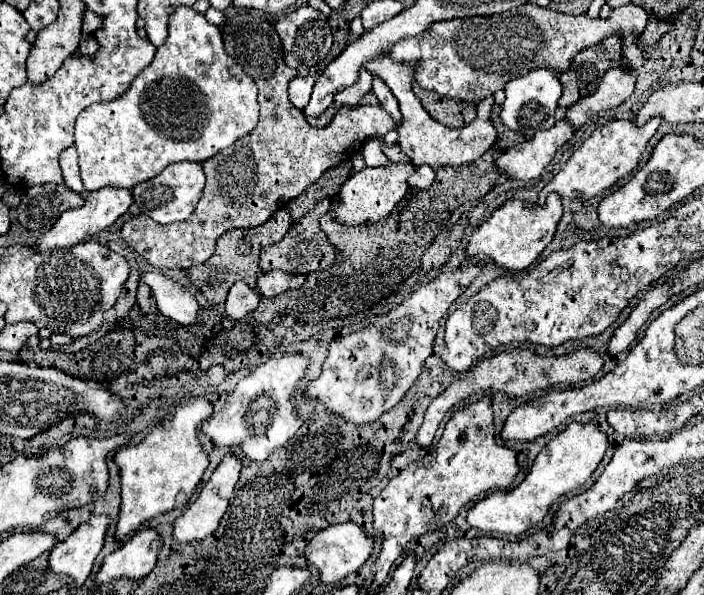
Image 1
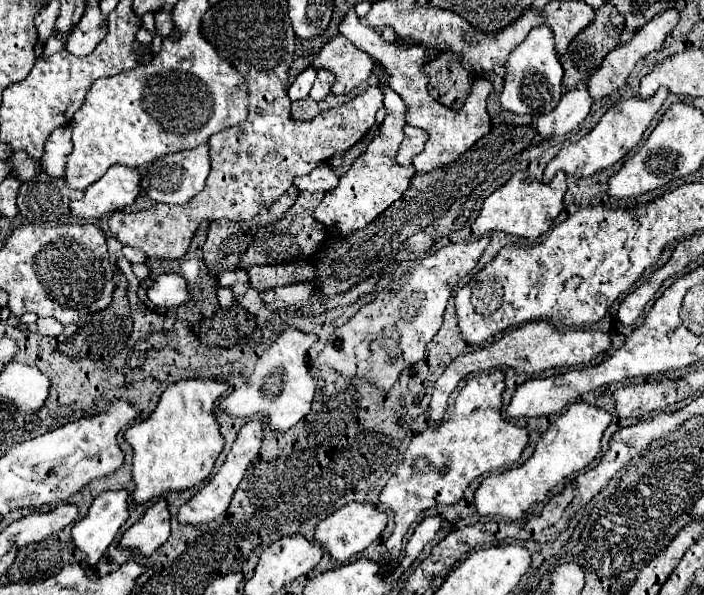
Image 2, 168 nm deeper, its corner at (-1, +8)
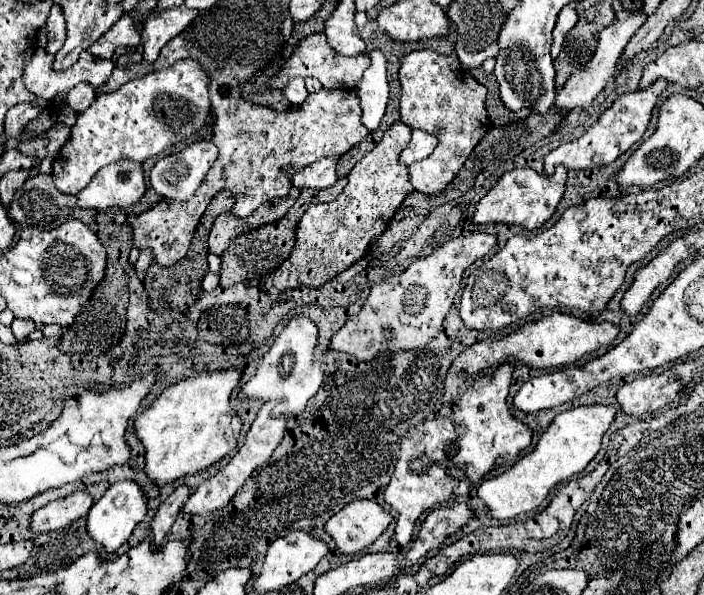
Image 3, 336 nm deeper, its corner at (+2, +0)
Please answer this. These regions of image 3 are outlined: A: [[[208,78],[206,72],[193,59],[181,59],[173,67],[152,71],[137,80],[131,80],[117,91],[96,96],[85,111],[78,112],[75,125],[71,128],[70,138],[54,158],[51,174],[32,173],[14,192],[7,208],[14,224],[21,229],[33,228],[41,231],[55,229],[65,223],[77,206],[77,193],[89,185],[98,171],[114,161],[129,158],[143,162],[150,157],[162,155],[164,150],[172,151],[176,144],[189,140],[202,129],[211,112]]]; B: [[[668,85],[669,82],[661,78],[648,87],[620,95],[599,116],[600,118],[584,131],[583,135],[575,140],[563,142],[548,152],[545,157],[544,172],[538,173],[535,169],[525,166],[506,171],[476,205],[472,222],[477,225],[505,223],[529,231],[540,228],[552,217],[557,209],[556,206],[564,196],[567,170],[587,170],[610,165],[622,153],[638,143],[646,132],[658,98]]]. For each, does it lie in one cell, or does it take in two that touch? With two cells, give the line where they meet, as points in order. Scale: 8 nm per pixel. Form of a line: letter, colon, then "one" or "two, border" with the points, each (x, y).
A: two, border (51, 174), (52, 182), (59, 190), (76, 196)
B: two, border (567, 169), (562, 164), (559, 164), (549, 175), (542, 172)

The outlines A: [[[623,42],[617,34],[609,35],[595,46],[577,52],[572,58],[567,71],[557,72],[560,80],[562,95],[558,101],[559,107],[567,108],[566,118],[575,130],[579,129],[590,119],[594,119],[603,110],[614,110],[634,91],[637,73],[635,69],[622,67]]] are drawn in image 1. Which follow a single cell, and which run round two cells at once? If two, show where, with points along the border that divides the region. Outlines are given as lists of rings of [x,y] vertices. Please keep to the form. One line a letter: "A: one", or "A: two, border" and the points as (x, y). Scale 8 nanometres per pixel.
A: two, border (620, 66), (611, 66), (603, 74), (599, 85), (594, 91), (576, 100), (567, 108)

